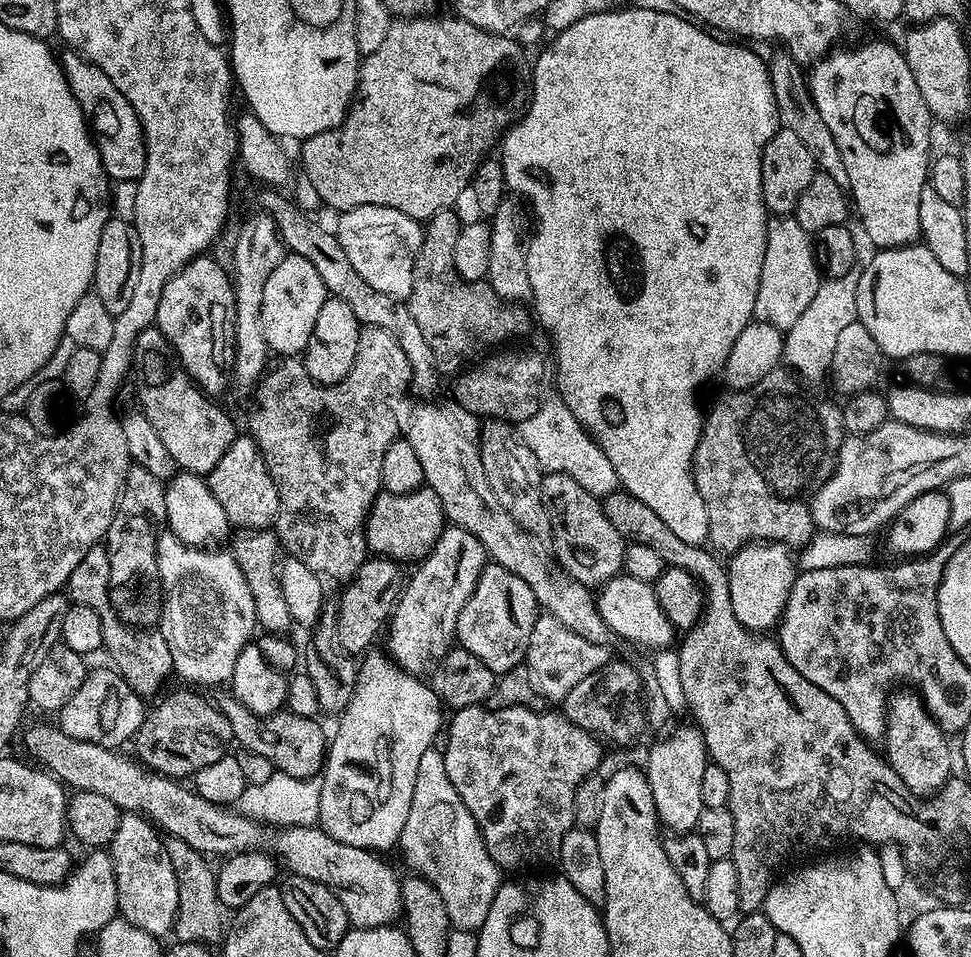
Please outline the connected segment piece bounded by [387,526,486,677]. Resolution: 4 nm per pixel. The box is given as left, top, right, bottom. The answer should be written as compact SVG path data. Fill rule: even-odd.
M455 526L445 527L444 532L437 538L436 545L430 550L428 556L419 561L416 573L412 577L407 577L402 591L392 609L390 617L390 632L392 637L388 640L387 651L393 660L411 672L416 677L423 677L424 672L428 672L437 667L443 661L449 648L453 647L456 635L456 623L458 614L462 614L462 606L474 594L474 586L482 574L486 563L486 553L482 542L466 529Z

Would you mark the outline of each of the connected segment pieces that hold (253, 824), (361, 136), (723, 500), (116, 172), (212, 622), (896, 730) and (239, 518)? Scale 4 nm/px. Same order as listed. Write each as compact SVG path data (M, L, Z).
M55 723L52 724L32 724L28 729L25 727L24 748L33 756L31 759L37 765L43 766L51 772L57 780L63 782L69 789L82 792L93 792L102 794L102 798L110 798L124 812L139 812L150 820L154 821L165 833L177 836L182 842L194 846L194 850L213 857L227 858L233 856L235 852L251 852L260 850L267 845L269 849L278 857L279 863L284 864L295 875L314 878L314 882L322 882L328 885L328 889L342 902L342 910L346 910L349 925L353 928L377 928L378 926L389 926L393 922L399 921L402 916L404 903L400 897L401 877L396 876L396 872L384 861L383 855L375 852L367 852L358 846L346 846L346 842L340 842L330 834L326 834L323 828L311 824L289 824L275 829L276 832L268 840L269 829L261 821L251 820L243 812L232 806L215 804L208 802L196 793L195 787L186 785L179 779L165 776L158 772L153 772L140 762L139 759L131 755L123 756L123 751L106 746L98 746L94 742L75 740L70 738Z
M429 14L393 19L382 46L363 57L358 99L349 108L344 123L333 131L314 134L299 145L303 175L311 181L317 197L336 208L337 213L358 206L386 206L427 222L444 208L452 208L463 192L465 195L476 165L487 153L484 151L492 143L495 145L505 129L521 115L526 92L520 88L529 87L529 73L524 71L515 76L504 72L522 64L521 57L502 59L496 56L496 48L492 48L488 60L468 56L470 22L436 18Z
M777 366L748 388L724 390L712 409L707 409L704 430L692 455L692 477L702 502L706 502L707 543L713 553L731 554L753 542L786 544L799 550L812 539L808 499L836 469L836 456L846 433L843 411L824 400L811 400L799 383L791 371Z
M68 50L65 53L65 56L59 57L59 62L64 68L64 76L68 79L72 93L78 98L80 108L84 111L84 119L88 121L96 148L100 151L104 173L112 182L139 181L146 166L146 146L144 131L134 106L124 97L122 90L118 90L118 86L114 86L114 82L110 82L110 78L102 74L102 70L94 62L90 62L79 52Z
M169 530L161 531L156 537L156 557L162 593L158 631L162 638L166 638L166 646L170 646L175 675L180 675L184 682L192 686L231 681L238 654L242 654L244 647L253 639L252 631L257 631L258 628L254 614L254 594L250 594L250 586L246 586L246 578L238 562L232 557L231 551L212 551L216 550L182 542Z
M895 691L886 705L886 719L882 743L884 743L884 757L895 773L902 778L903 784L916 796L933 795L937 789L944 785L945 781L952 775L952 750L947 742L946 734L940 725L923 704L917 693Z
M237 435L230 450L222 454L218 466L214 466L206 479L222 510L226 510L226 518L233 529L264 530L275 525L280 509L278 486L274 486L274 478L268 473L260 448L251 435Z

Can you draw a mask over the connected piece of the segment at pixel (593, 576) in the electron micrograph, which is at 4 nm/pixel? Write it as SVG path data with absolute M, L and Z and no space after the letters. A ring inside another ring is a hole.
M549 472L541 475L540 489L542 490L542 506L546 506L546 518L550 518L550 541L552 540L552 548L556 551L556 554L554 553L554 560L556 563L567 571L573 579L589 586L602 585L608 580L613 580L615 576L621 575L624 566L624 550L626 547L626 541L623 536L618 534L618 530L614 530L614 522L610 522L610 518L606 518L603 503L601 503L597 497L590 495L590 493L584 490L582 486L574 480L574 478L568 477L564 472Z

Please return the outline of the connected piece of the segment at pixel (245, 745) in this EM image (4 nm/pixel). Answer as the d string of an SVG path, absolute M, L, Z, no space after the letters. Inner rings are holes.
M225 694L218 700L218 707L230 722L232 740L240 743L239 747L246 752L262 754L262 758L270 758L270 762L277 770L290 774L296 778L317 777L328 759L329 733L319 719L302 714L294 714L287 710L272 712L269 716L259 716L236 700L231 694Z

